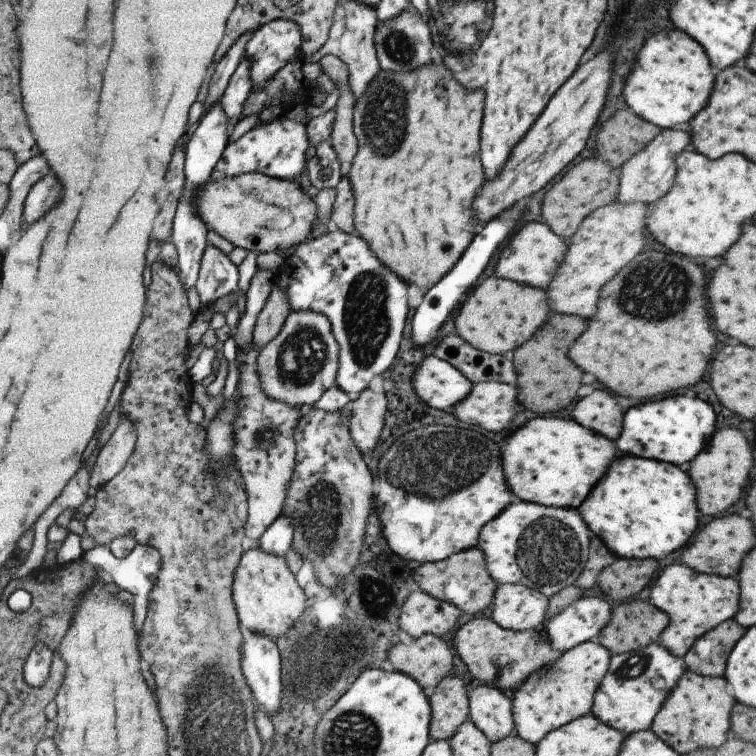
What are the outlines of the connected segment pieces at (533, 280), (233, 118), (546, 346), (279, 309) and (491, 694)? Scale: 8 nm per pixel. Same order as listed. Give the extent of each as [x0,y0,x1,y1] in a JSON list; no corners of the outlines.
[[497,221,568,289],[222,58,254,128],[510,314,587,414],[254,287,292,350],[470,684,516,743]]

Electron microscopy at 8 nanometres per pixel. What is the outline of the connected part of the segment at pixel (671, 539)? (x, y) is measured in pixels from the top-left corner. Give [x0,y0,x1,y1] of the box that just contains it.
[578,455,700,559]

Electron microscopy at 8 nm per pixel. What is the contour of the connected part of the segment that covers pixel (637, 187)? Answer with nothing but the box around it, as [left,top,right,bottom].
[618,127,690,204]

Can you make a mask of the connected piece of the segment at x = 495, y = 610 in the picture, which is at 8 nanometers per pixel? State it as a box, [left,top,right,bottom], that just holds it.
[491,583,550,631]

